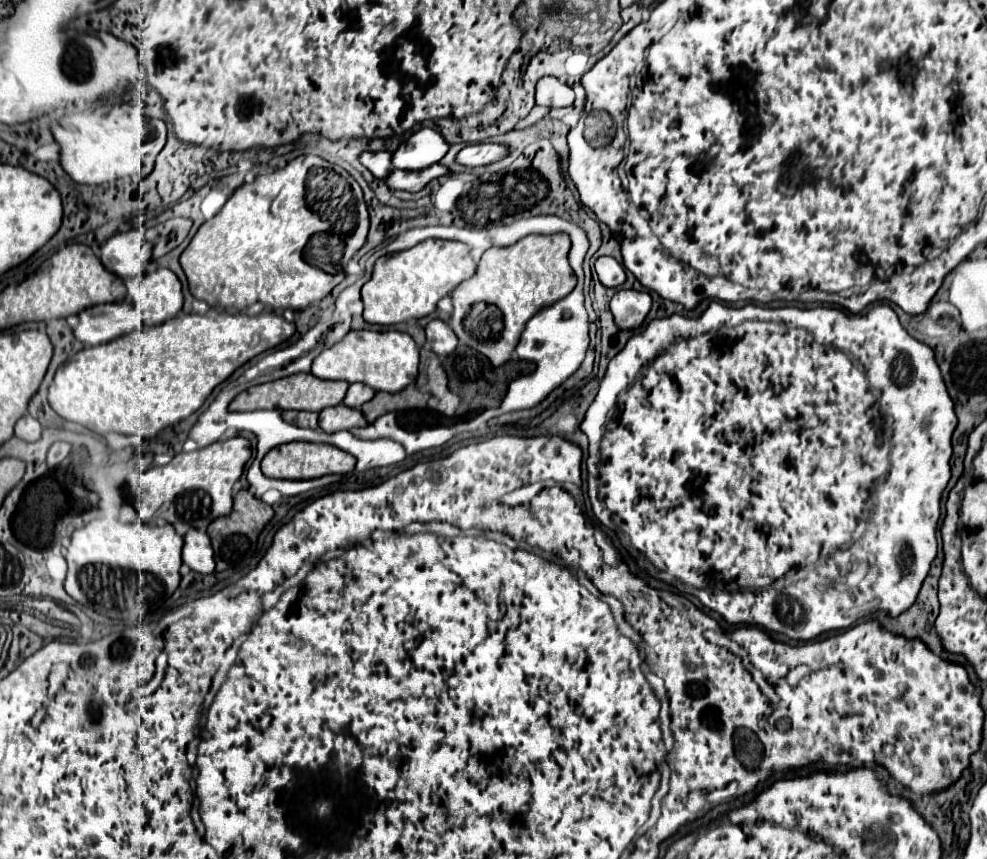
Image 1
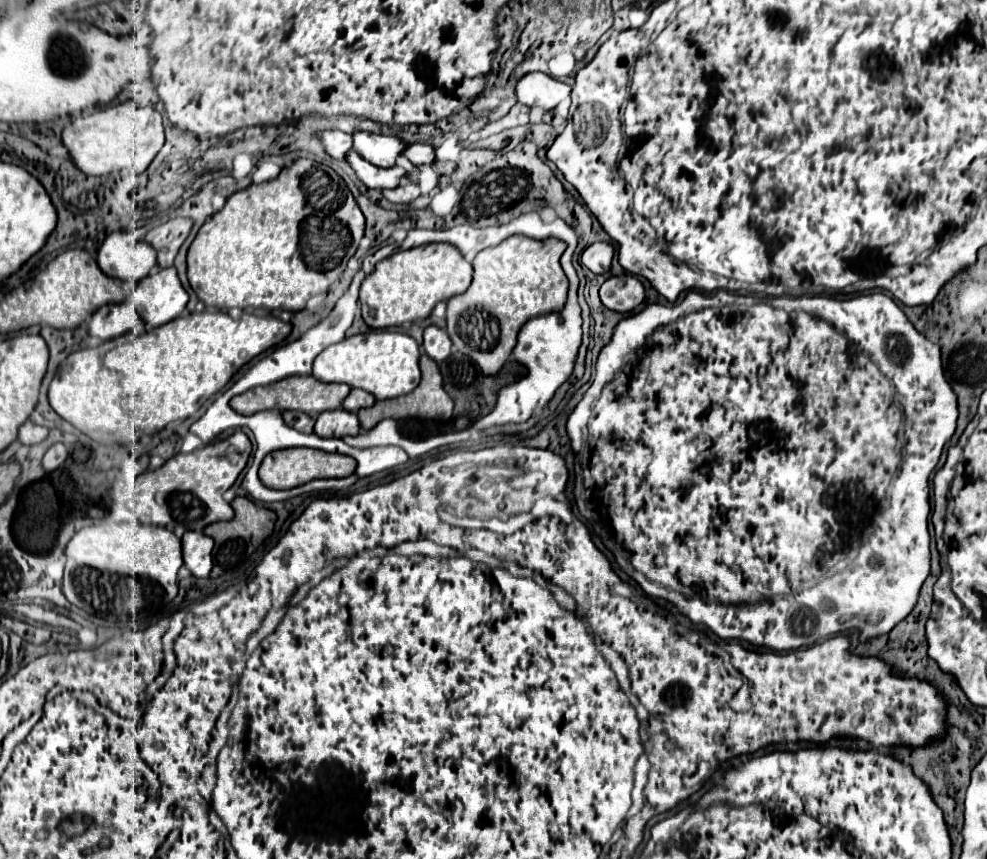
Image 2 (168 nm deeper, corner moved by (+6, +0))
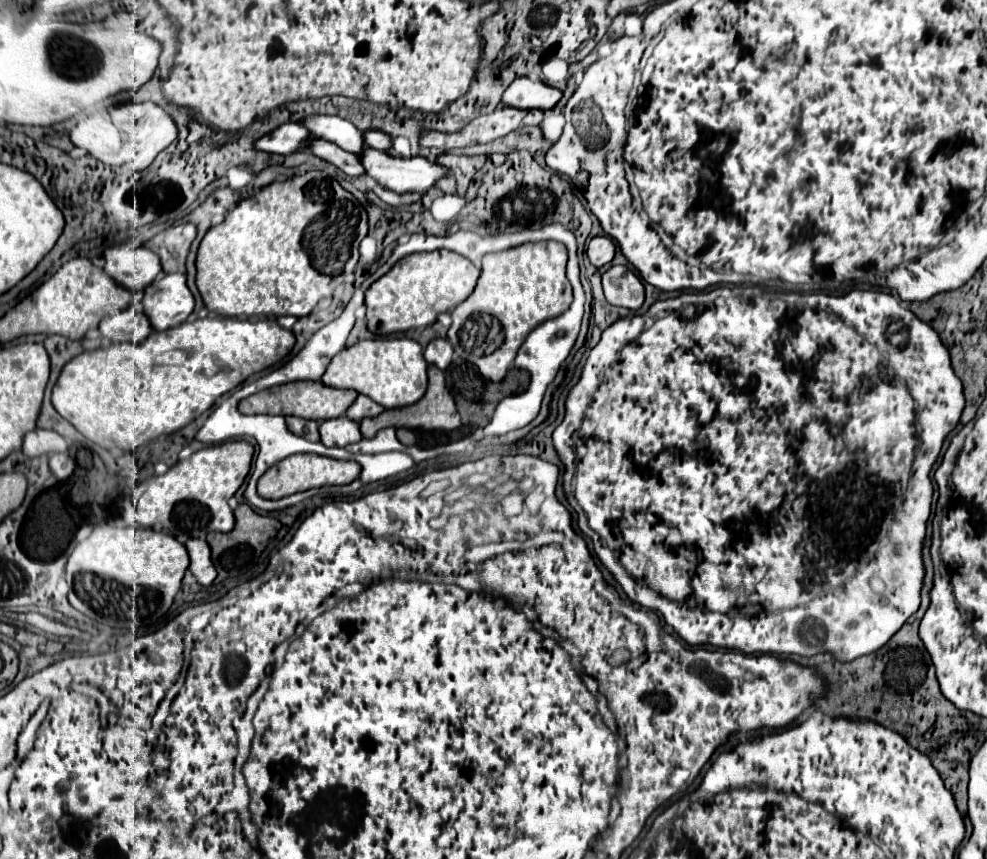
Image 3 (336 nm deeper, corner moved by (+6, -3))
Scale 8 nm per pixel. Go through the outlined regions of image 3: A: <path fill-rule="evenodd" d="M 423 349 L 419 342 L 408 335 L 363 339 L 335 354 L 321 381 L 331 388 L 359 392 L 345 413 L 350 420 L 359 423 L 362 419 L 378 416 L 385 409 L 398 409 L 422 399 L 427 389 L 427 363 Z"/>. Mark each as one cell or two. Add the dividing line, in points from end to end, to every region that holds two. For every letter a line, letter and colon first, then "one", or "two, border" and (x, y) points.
A: two, border (359, 394), (367, 395), (384, 409)

